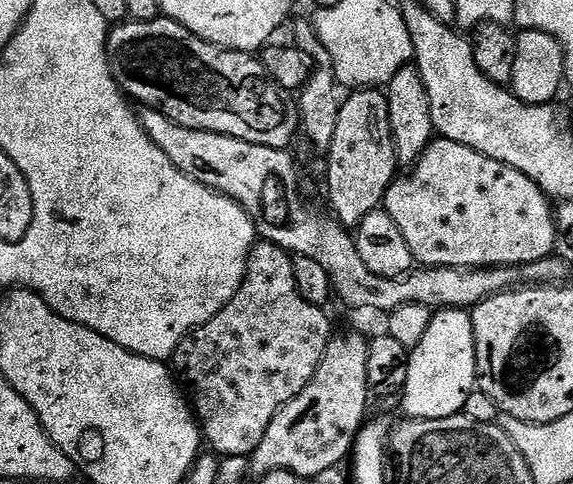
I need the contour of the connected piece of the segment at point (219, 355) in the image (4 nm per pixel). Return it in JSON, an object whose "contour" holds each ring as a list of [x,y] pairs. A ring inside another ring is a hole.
{"contour":[[[267,241],[257,242],[252,249],[252,255],[248,259],[248,268],[244,274],[242,285],[238,289],[238,293],[234,293],[234,297],[228,304],[217,313],[214,317],[210,317],[210,321],[206,321],[206,325],[202,325],[198,329],[194,329],[188,336],[181,341],[178,349],[171,357],[170,363],[174,368],[174,374],[196,416],[197,423],[200,424],[202,439],[205,444],[208,443],[213,452],[220,457],[244,457],[249,458],[258,449],[258,445],[262,445],[262,437],[266,437],[266,429],[270,429],[270,421],[276,419],[278,412],[285,405],[298,397],[298,393],[302,393],[302,389],[306,389],[306,385],[313,379],[314,373],[318,369],[318,365],[322,361],[322,357],[328,348],[328,341],[334,334],[332,323],[328,320],[328,311],[323,307],[315,307],[310,305],[310,301],[306,301],[306,297],[302,297],[302,293],[298,293],[298,285],[294,281],[294,265],[292,264],[293,256],[289,252],[282,250],[278,245]]]}

